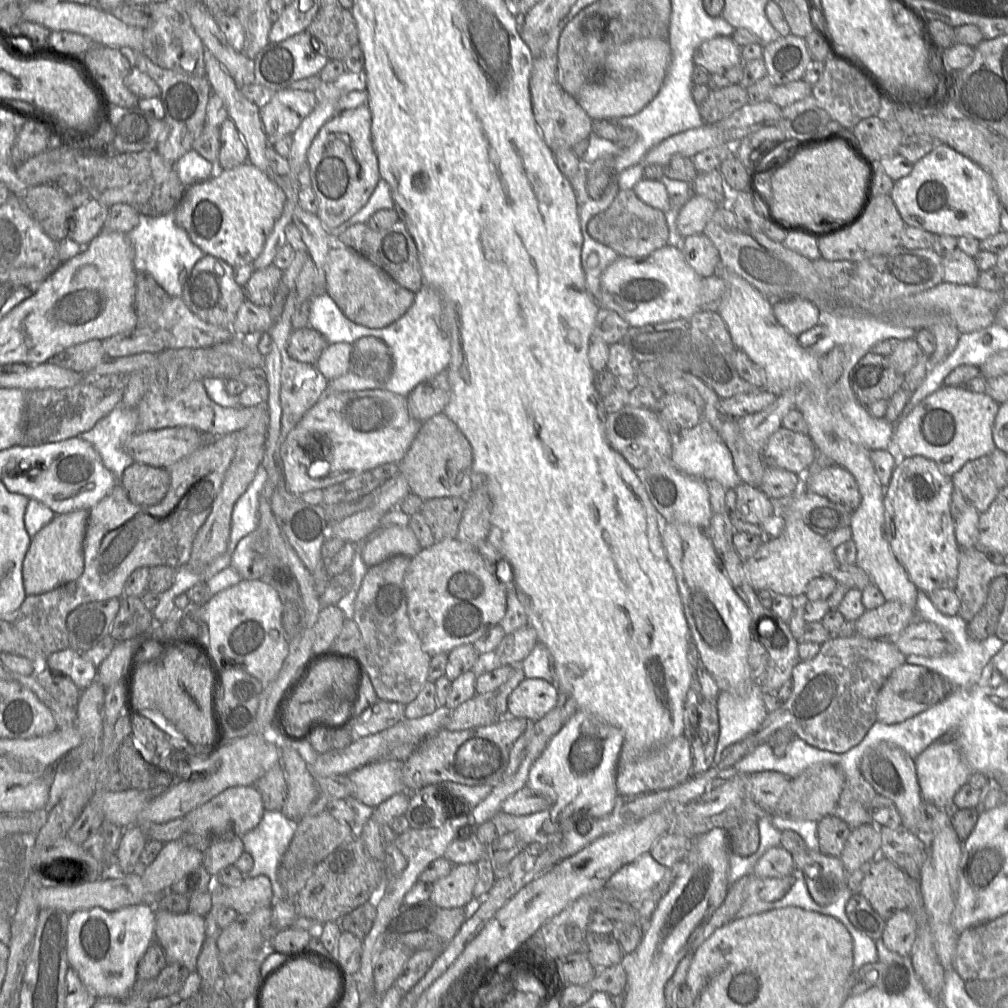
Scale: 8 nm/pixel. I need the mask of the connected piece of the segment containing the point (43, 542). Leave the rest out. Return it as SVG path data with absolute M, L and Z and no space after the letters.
M80 509L56 515L31 540L22 575L25 593L40 595L78 579L84 570L83 541L89 510Z

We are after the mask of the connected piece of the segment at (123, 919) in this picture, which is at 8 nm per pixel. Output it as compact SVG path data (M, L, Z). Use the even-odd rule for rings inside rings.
M137 904L107 911L99 907L69 915L66 953L70 967L98 998L122 1001L131 992L137 965L155 939L154 905Z

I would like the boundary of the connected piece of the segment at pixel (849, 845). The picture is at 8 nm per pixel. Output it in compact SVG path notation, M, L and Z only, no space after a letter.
M866 823L854 828L850 833L839 857L848 874L860 869L862 865L871 862L879 856L881 846L879 827L882 826L877 826L875 823Z

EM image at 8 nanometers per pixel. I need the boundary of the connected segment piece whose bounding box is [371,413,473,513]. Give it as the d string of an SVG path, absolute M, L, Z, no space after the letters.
M437 414L422 424L410 449L399 462L399 473L383 482L384 484L378 488L378 497L371 507L380 513L386 513L398 507L399 502L410 492L416 494L424 501L439 497L466 498L471 491L472 465L473 452L467 438L458 426L445 414Z

